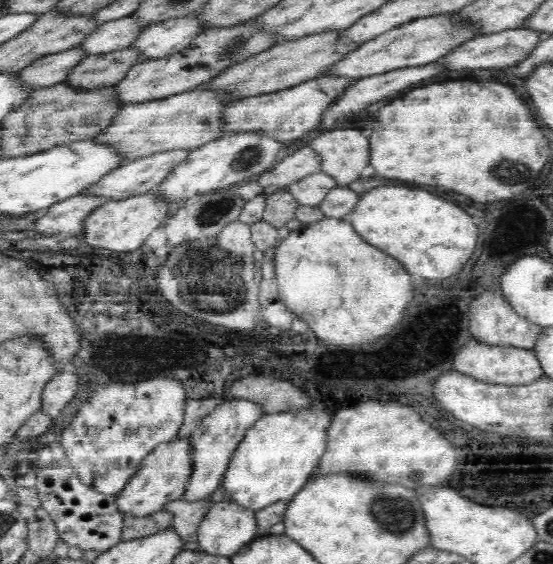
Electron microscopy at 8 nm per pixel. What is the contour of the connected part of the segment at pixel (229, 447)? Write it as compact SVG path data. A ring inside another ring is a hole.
M228 398L203 419L203 423L191 433L195 469L193 469L193 475L183 495L185 498L194 500L207 494L213 494L216 487L225 479L225 473L228 472L233 454L247 430L267 413L268 410L261 402L249 398Z

